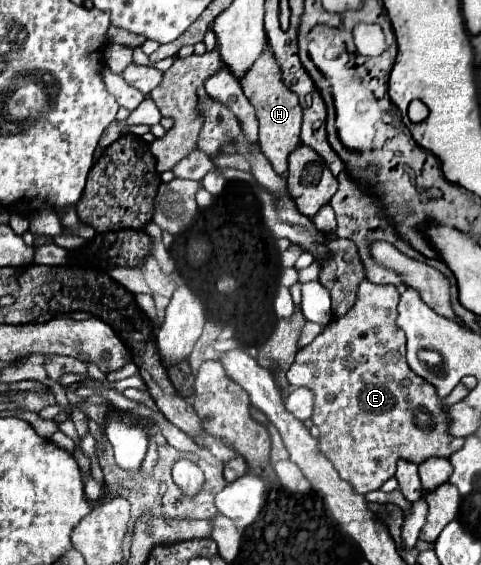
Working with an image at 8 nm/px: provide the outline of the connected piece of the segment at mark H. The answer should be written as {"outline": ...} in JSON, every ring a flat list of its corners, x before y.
{"outline":[[270,46,264,48,262,56,252,64,252,68,240,78,240,86,250,100,250,104,256,110,260,134,258,144,262,148,262,154,270,160,274,172,284,174,288,168,288,154,300,144,300,124,302,124,302,110,298,96,288,90,282,82,282,68,272,52]]}

